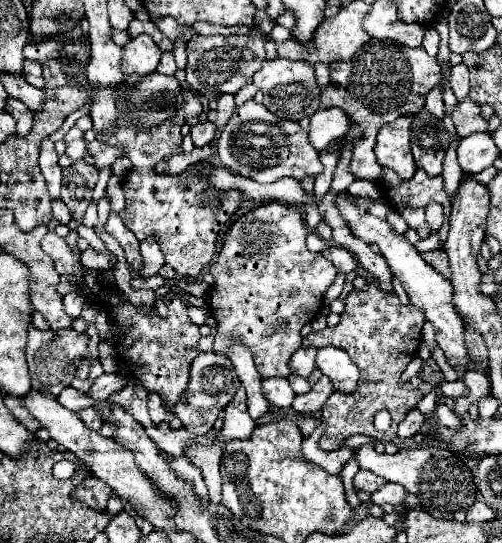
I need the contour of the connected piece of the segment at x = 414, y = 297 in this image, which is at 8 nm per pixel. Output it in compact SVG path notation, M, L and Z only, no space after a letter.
M341 191L337 193L337 199L335 199L335 205L341 213L341 217L345 219L345 223L349 225L351 233L355 237L359 237L361 241L365 241L367 245L375 243L381 251L381 255L385 257L393 277L397 277L405 289L405 293L409 295L411 303L421 309L425 313L425 319L433 325L435 329L435 341L439 343L439 347L443 349L445 357L447 357L447 363L457 369L461 367L463 371L469 369L469 351L465 347L465 341L463 341L463 331L465 331L465 323L461 321L461 315L453 309L453 301L451 301L451 293L453 293L453 285L449 285L449 281L445 277L441 277L441 273L433 271L433 267L429 263L423 261L421 253L399 233L393 231L393 227L385 221L385 219L379 219L379 217L373 217L369 213L361 213L357 209L357 205L353 205L353 201L349 201L349 193L347 191Z

